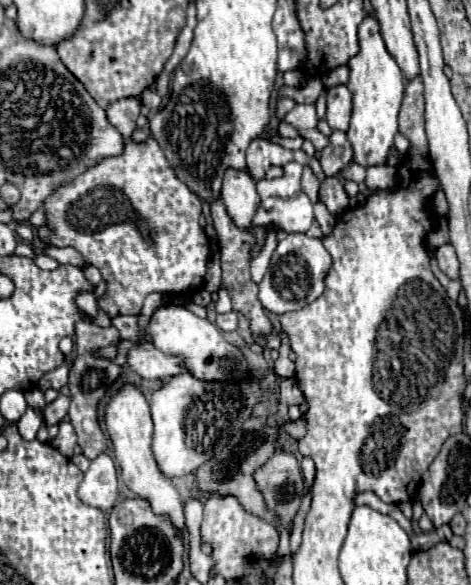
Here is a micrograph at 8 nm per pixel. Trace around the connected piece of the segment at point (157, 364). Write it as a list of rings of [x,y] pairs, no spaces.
[[[137,344],[127,352],[127,364],[135,370],[141,378],[159,380],[177,376],[181,370],[181,362],[177,358],[165,358],[153,344]]]

